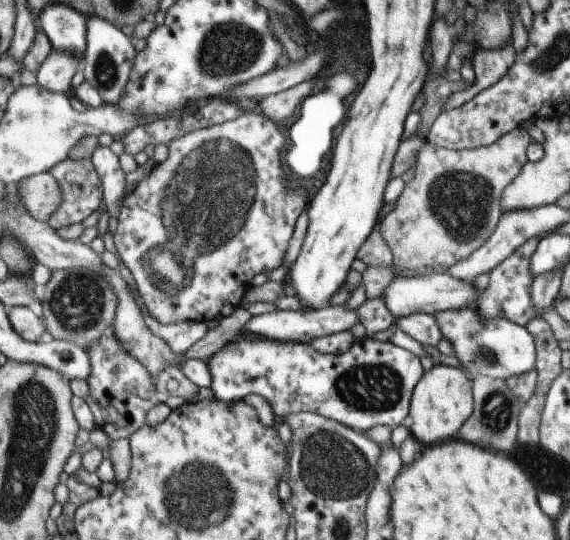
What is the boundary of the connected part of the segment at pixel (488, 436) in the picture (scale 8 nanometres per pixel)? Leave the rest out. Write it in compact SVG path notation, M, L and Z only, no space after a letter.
M475 376L471 380L470 387L473 403L472 414L455 437L458 441L470 443L470 445L480 445L484 449L494 447L496 453L506 453L516 443L517 417L523 405L510 393L504 379Z

